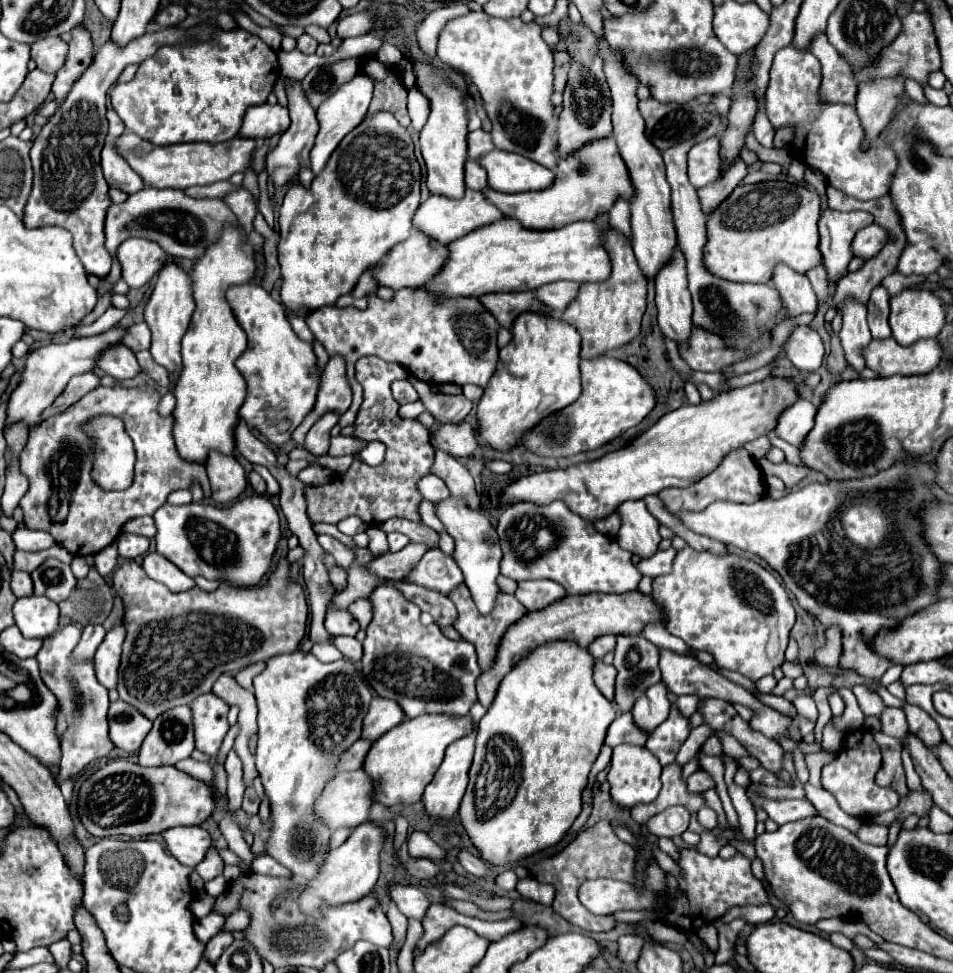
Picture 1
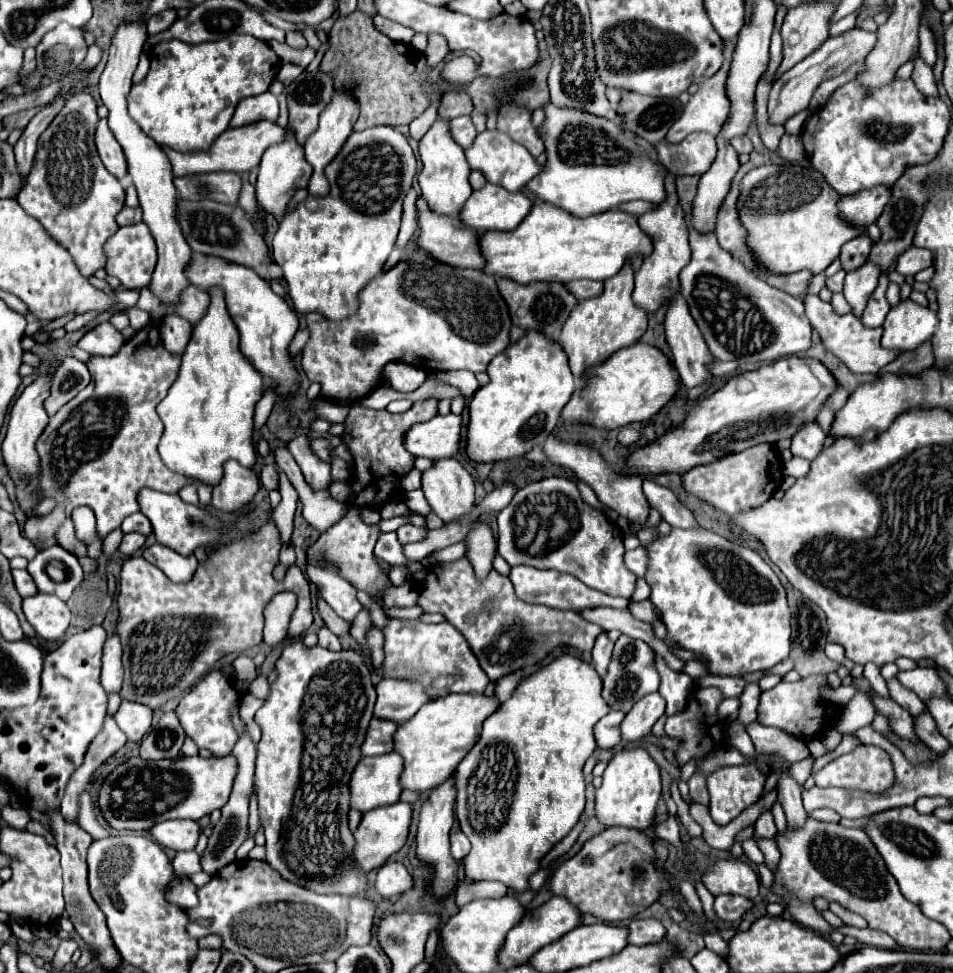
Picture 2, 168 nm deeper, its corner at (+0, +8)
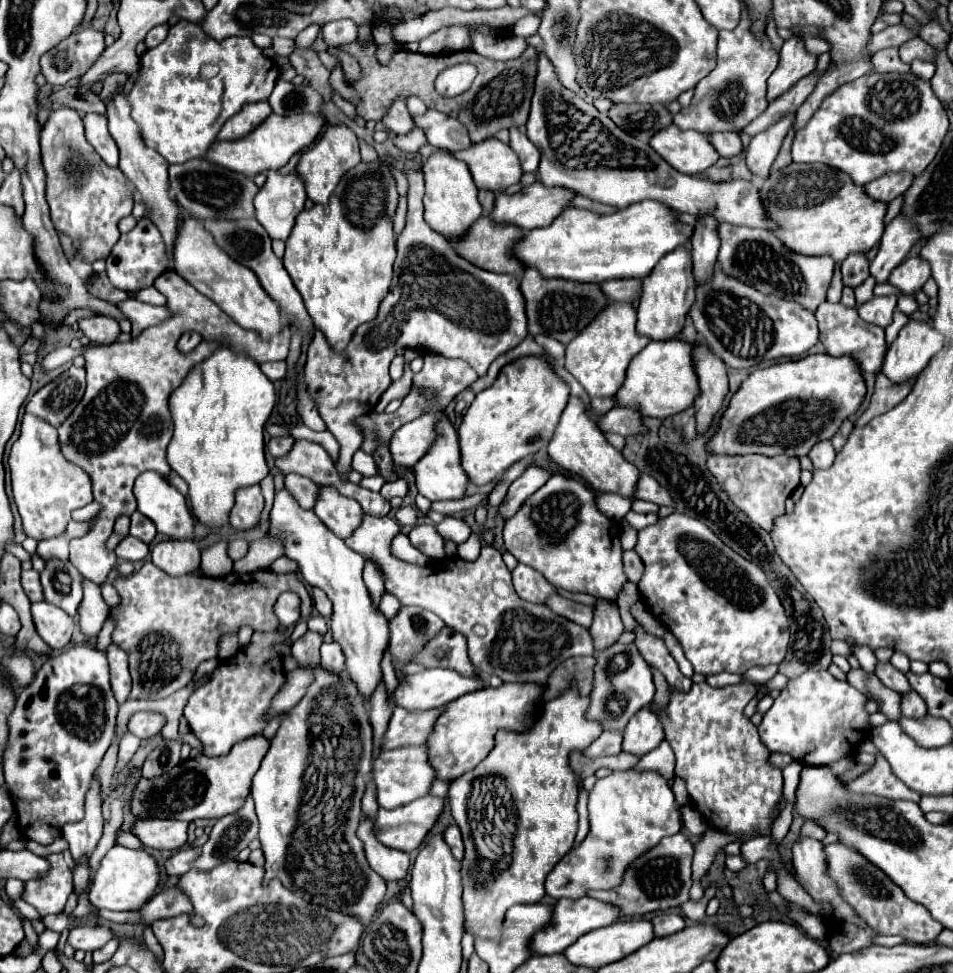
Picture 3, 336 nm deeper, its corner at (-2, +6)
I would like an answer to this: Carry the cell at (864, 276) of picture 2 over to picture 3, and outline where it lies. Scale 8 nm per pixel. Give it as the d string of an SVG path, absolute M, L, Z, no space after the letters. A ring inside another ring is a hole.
M895 217L881 237L881 247L871 261L871 277L875 277L877 283L883 283L889 279L891 271L907 257L909 249L919 241L917 229L913 223L905 221L905 217Z

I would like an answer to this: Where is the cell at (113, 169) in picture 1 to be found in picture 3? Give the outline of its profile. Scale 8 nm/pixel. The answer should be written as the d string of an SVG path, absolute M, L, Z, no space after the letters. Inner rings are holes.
M87 113L83 117L83 121L85 121L87 141L95 147L95 151L101 155L101 159L109 167L117 167L119 151L117 151L117 145L113 141L113 137L107 131L107 117L105 115L97 115L97 113Z

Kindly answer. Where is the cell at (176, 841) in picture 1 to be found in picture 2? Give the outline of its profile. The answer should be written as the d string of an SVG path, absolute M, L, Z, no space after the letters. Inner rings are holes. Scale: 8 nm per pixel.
M179 819L179 821L163 821L149 829L151 837L167 849L173 851L191 851L197 845L197 837L201 833L199 825L191 819Z

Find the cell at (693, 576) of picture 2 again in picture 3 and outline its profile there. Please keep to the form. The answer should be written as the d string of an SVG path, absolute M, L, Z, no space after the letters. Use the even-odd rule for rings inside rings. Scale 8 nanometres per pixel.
M675 511L667 519L639 531L635 551L645 563L645 575L637 585L639 593L651 615L681 643L695 673L705 677L721 671L745 673L755 665L773 665L785 659L789 645L789 619L775 589L771 587L771 581L761 567L743 559L719 541L707 525Z

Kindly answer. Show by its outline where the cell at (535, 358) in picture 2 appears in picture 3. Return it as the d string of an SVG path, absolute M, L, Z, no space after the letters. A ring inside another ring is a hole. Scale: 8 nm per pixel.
M525 355L505 365L495 383L477 393L457 431L461 465L469 479L485 485L499 479L499 473L515 461L543 449L551 441L559 417L567 407L569 391L567 381L555 373L551 361L543 355Z

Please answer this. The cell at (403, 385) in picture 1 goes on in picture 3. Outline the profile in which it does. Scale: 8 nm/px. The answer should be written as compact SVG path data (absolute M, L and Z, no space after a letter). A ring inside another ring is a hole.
M397 355L393 361L391 361L391 367L389 367L389 373L391 373L391 379L397 381L403 377L403 371L405 371L405 359L403 355Z

